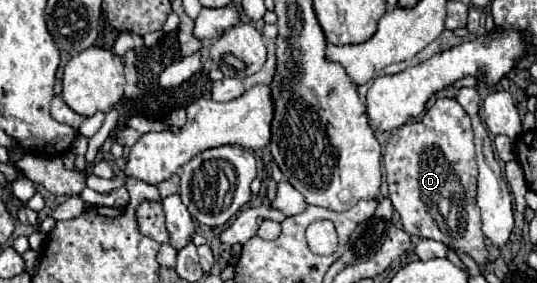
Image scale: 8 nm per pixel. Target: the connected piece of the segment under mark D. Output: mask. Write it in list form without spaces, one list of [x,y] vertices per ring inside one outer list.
[[[439,97],[419,123],[393,131],[383,155],[389,197],[409,235],[441,241],[471,255],[477,265],[487,263],[479,207],[475,203],[477,163],[473,129],[467,111],[457,99]]]

